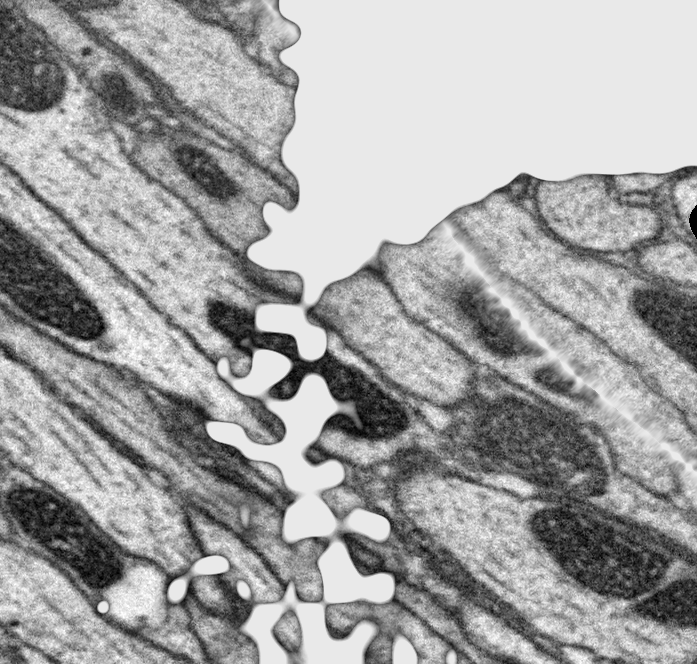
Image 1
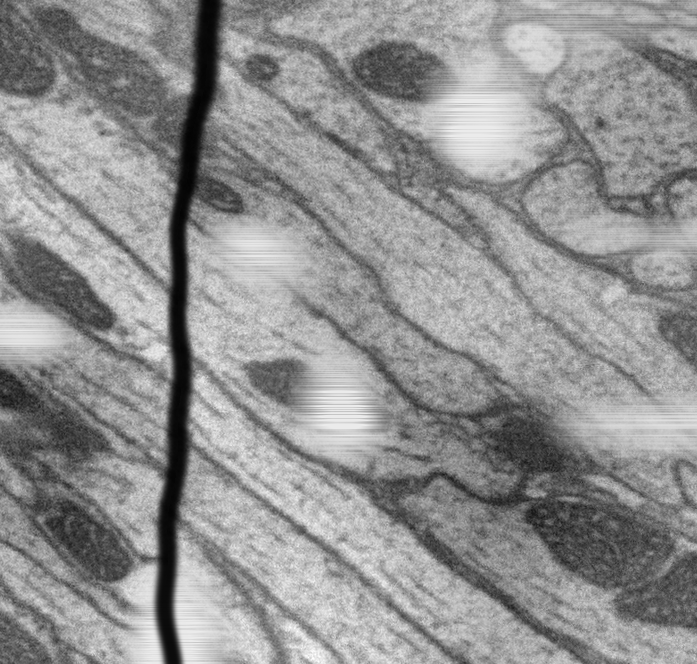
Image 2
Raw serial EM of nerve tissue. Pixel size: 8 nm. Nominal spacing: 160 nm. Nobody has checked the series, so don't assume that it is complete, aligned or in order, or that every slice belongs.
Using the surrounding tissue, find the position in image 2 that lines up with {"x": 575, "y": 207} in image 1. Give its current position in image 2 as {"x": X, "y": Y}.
{"x": 575, "y": 213}

